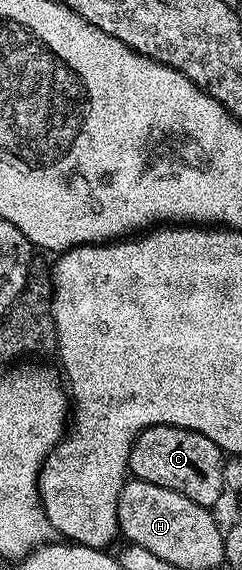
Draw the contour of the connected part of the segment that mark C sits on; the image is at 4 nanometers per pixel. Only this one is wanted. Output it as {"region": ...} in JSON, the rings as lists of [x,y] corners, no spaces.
{"region":[[[179,425],[148,427],[130,449],[129,472],[137,480],[168,487],[192,499],[192,503],[200,503],[207,507],[214,507],[214,504],[221,499],[222,493],[224,494],[225,466],[223,451],[220,447],[216,447],[216,443],[212,443],[212,439],[196,431],[188,431]]]}

